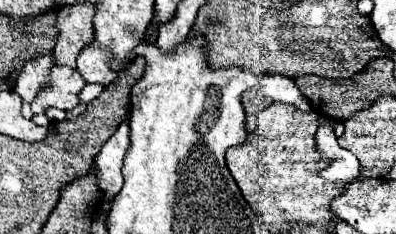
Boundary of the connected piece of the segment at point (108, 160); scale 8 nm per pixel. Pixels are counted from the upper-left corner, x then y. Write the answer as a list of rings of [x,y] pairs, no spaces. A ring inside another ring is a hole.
[[[126,117],[124,123],[104,143],[104,147],[100,149],[100,153],[94,159],[98,187],[102,191],[104,201],[116,197],[122,189],[122,161],[130,147],[128,135],[130,135],[130,127],[128,127],[128,117]]]

